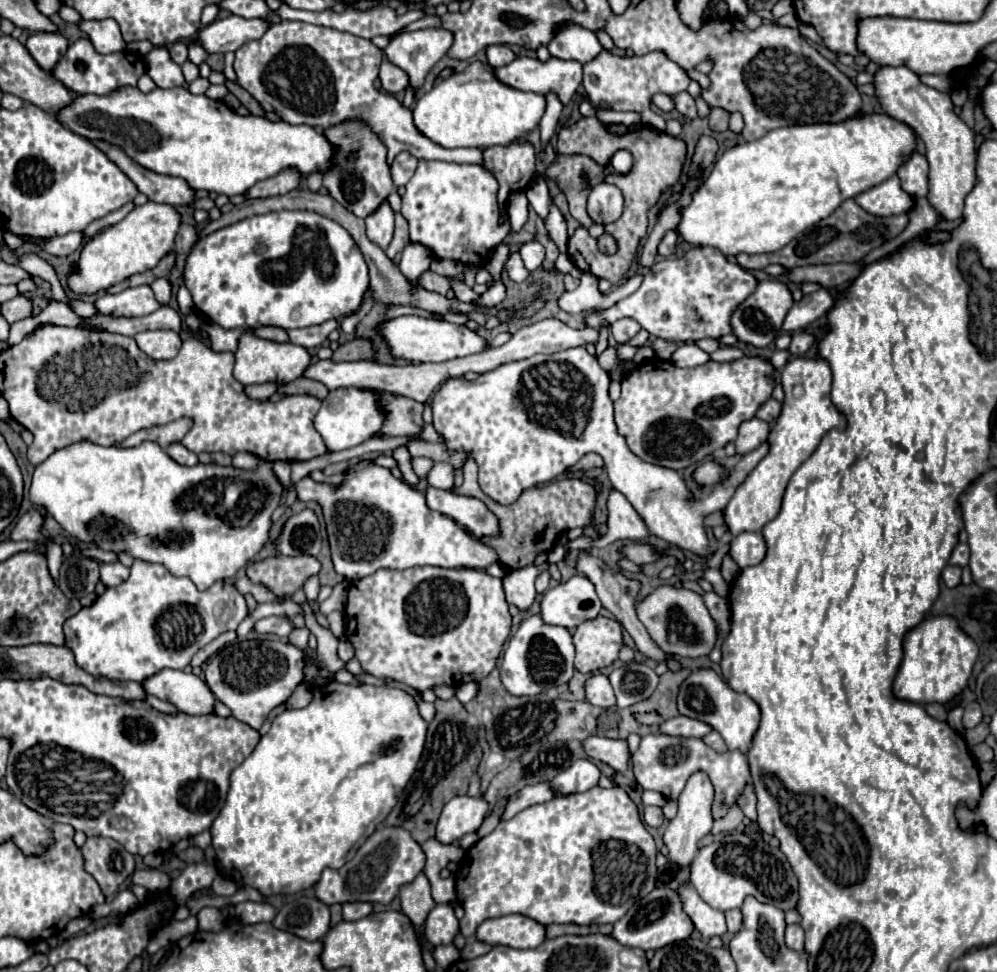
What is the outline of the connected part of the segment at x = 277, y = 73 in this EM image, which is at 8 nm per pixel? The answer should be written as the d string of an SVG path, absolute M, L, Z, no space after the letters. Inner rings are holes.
M280 21L270 25L260 39L236 51L234 71L238 85L244 87L264 111L274 111L286 123L330 129L344 121L366 121L388 149L388 165L392 165L394 157L402 151L412 153L416 159L482 165L480 149L444 149L424 139L424 135L412 127L412 111L394 95L374 87L380 63L382 51L368 39L302 21Z

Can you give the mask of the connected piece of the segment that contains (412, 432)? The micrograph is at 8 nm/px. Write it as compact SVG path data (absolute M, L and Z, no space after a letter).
M378 391L382 395L380 407L384 407L388 419L382 427L382 437L418 437L422 433L424 421L422 421L422 411L424 405L416 403L414 399L408 397L396 397L386 391Z

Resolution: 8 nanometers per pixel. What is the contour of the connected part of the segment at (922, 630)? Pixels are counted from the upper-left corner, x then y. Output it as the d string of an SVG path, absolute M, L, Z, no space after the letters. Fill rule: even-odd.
M924 619L904 637L904 659L894 679L894 695L902 701L912 701L920 705L946 705L964 691L972 675L976 657L978 645L956 627L954 619Z

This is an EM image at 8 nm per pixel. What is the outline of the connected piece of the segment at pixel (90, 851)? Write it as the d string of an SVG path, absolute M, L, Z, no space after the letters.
M88 837L80 851L84 869L98 881L104 895L114 895L134 873L134 857L114 839Z

